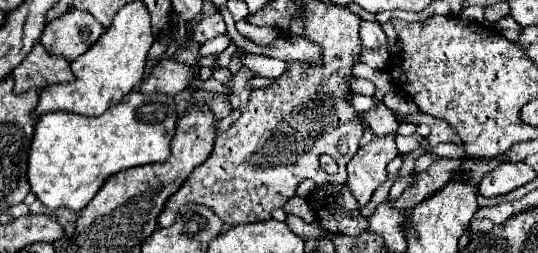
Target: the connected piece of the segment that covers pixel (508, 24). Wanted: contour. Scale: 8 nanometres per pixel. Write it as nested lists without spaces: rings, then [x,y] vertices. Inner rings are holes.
[[[504,16],[504,18],[500,18],[500,20],[496,22],[496,30],[502,32],[502,36],[506,36],[508,40],[518,42],[518,36],[520,36],[520,32],[522,32],[522,26],[516,24],[510,16]]]

